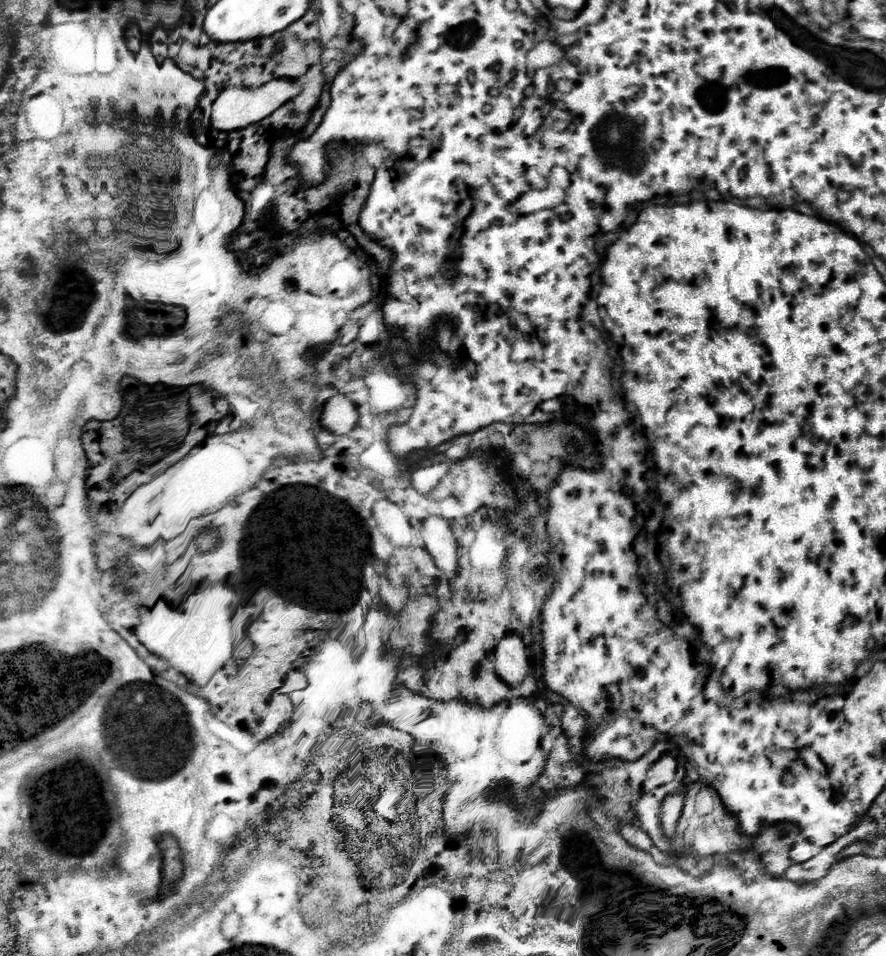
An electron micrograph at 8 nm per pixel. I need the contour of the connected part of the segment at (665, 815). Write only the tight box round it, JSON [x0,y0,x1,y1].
[661,796,681,837]

